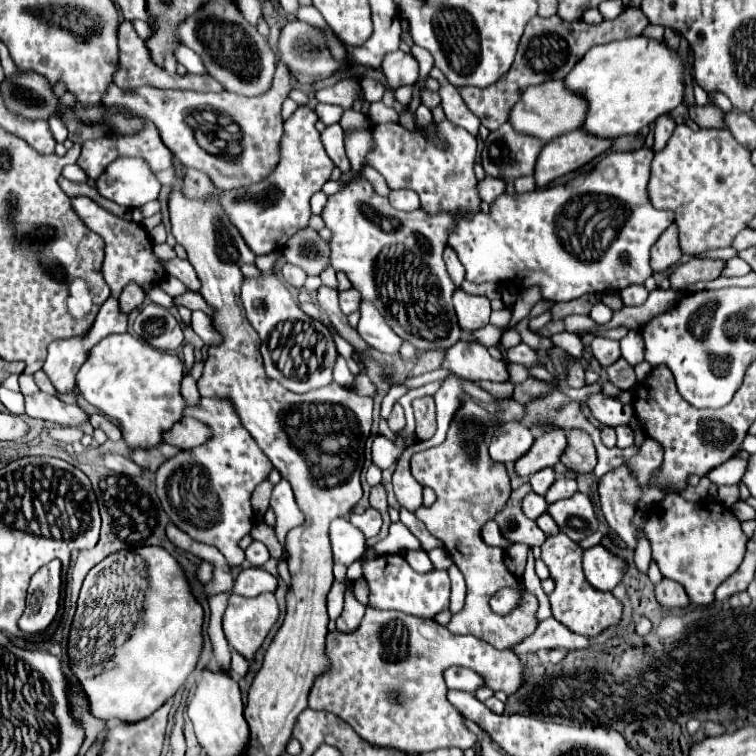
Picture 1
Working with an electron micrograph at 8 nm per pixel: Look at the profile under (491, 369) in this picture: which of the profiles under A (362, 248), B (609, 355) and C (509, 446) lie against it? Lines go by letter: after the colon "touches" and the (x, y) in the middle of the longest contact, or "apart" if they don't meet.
A: touches (454, 344)
B: apart
C: apart

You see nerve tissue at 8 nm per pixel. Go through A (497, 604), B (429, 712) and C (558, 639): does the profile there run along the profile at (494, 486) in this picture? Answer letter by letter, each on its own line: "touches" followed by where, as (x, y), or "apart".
A: touches (510, 609)
B: touches (477, 638)
C: touches (526, 636)

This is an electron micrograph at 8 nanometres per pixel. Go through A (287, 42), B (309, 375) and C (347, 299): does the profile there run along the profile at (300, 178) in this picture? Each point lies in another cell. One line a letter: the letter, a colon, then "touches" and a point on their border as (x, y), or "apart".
A: apart
B: touches (268, 253)
C: apart

